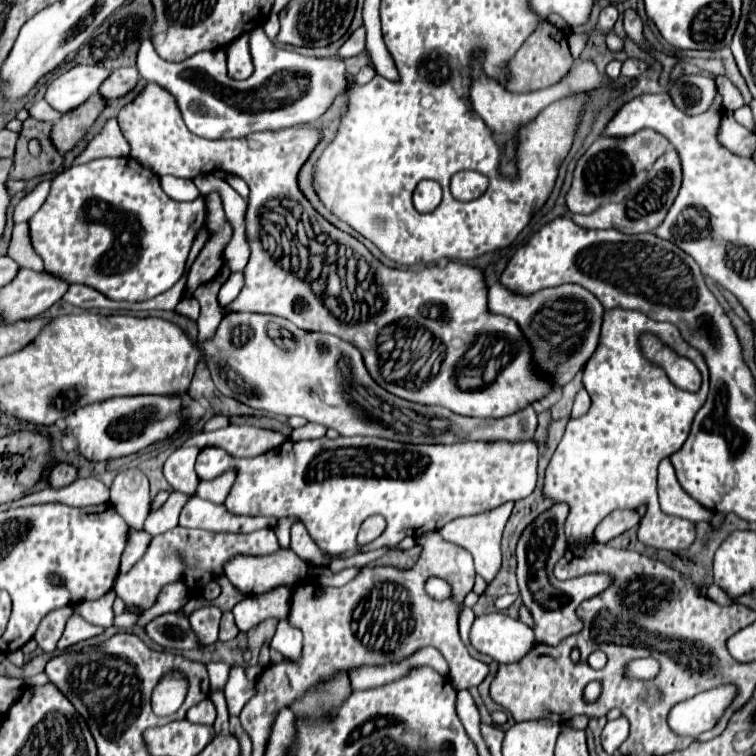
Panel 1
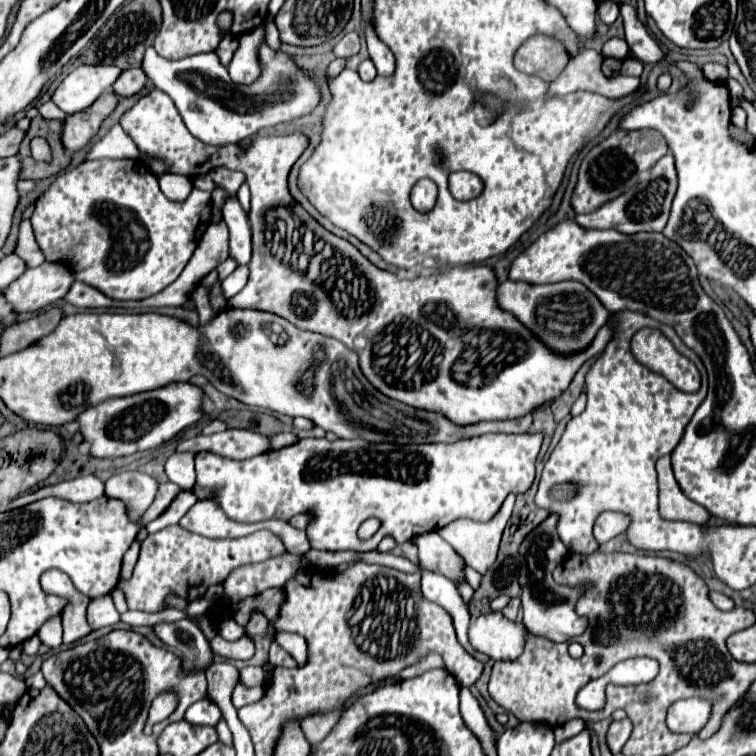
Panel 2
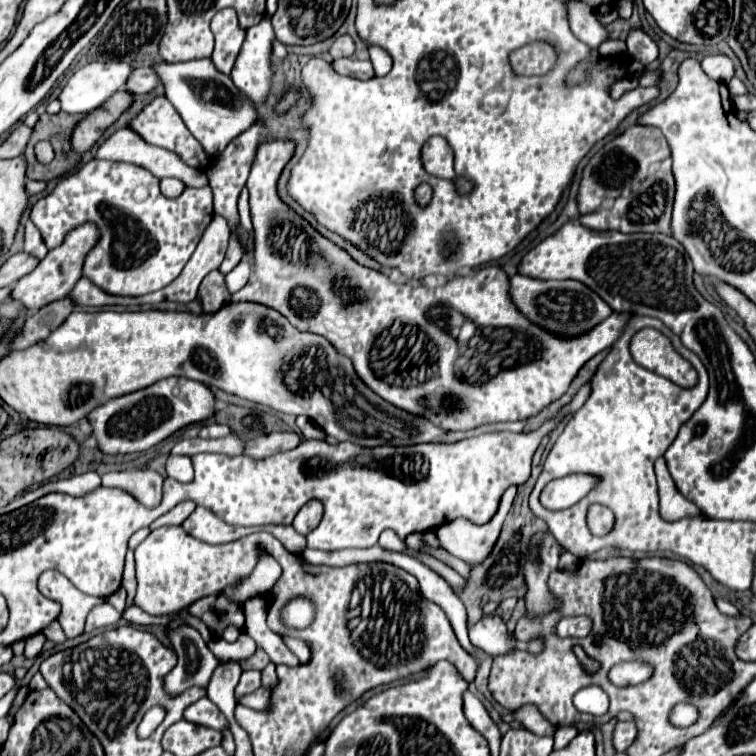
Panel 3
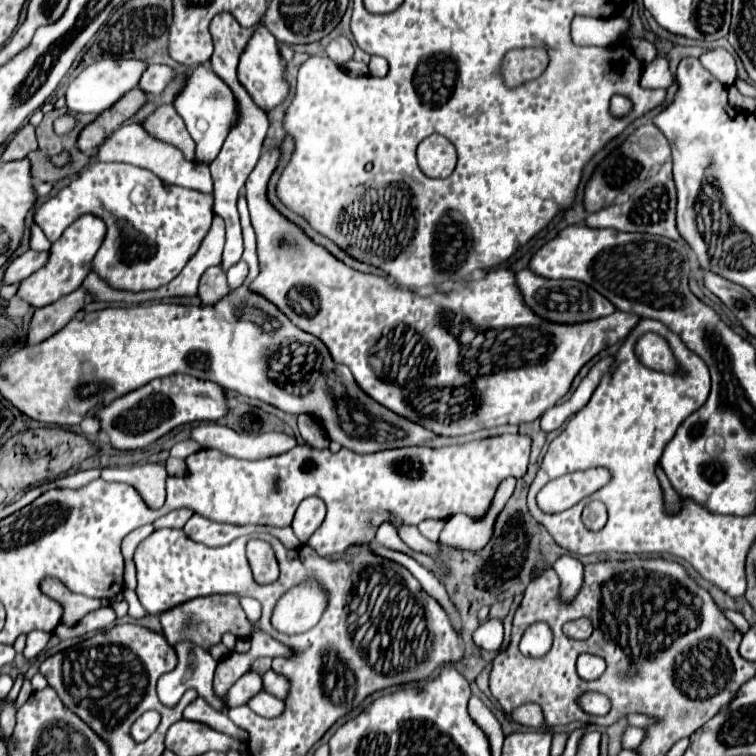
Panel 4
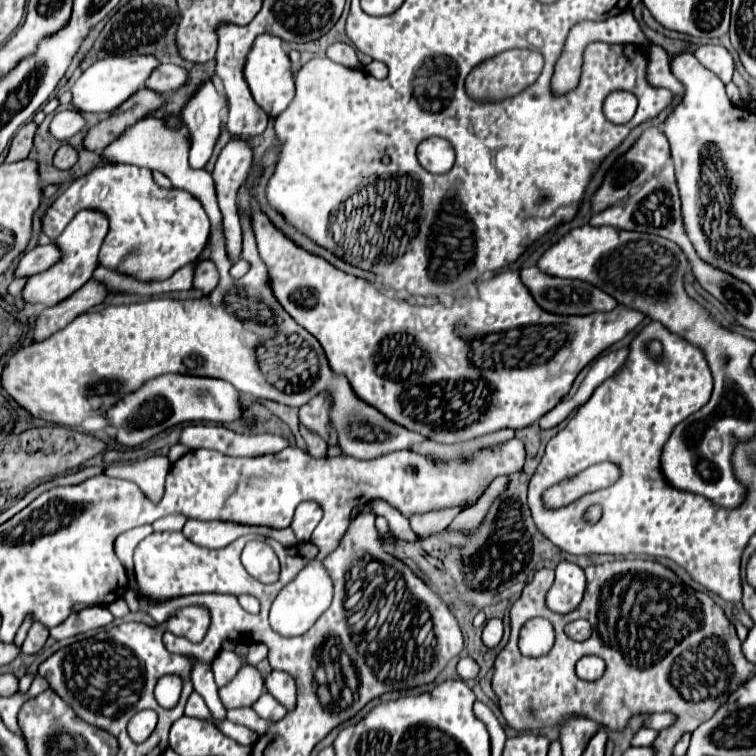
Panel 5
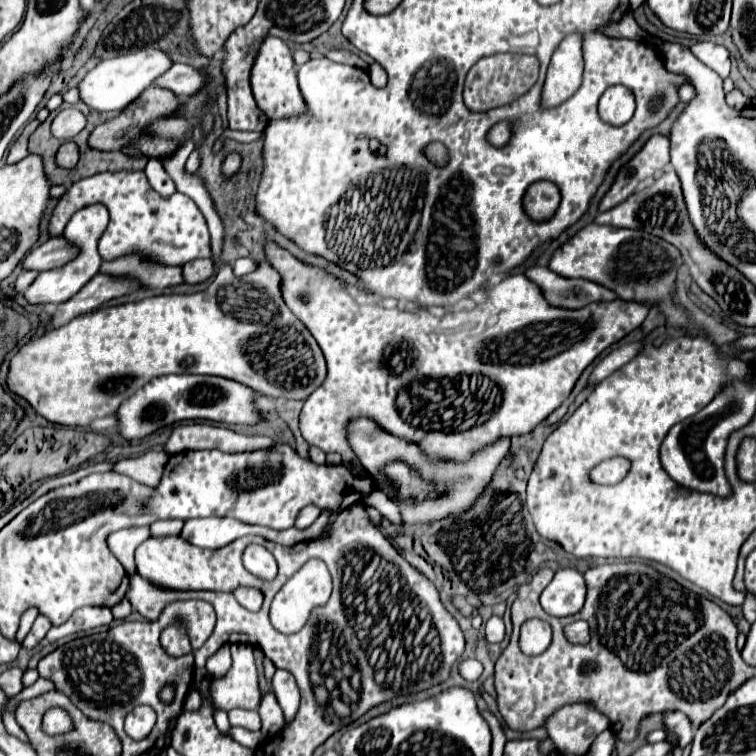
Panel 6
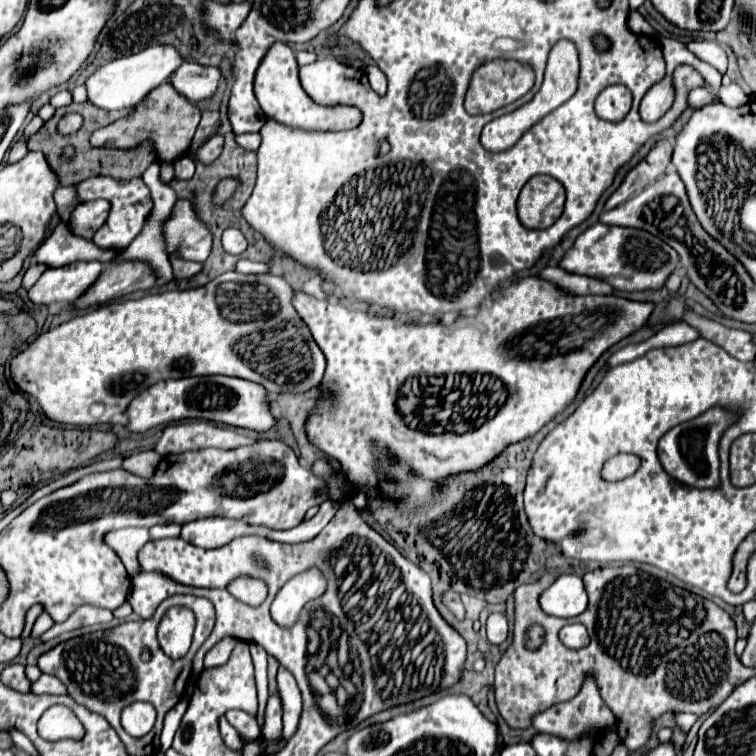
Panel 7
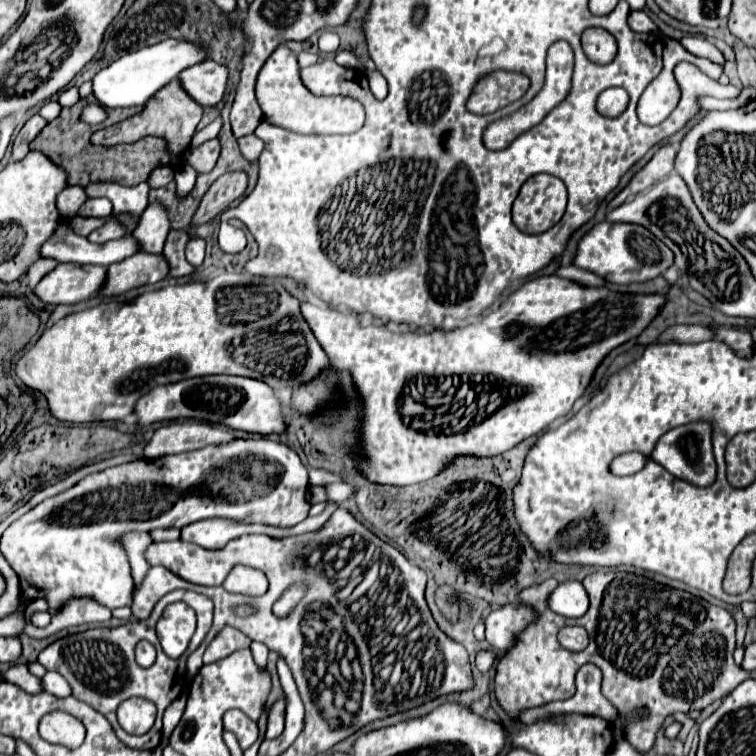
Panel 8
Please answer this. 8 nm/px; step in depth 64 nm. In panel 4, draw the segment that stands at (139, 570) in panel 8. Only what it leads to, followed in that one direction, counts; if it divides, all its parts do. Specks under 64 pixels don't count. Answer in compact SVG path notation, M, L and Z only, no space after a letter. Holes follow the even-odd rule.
M140 526L138 530L130 532L130 534L124 538L124 542L122 542L122 552L124 552L124 558L126 558L126 560L132 560L132 554L134 554L134 550L136 550L136 546L138 546L148 534L152 534L152 526Z

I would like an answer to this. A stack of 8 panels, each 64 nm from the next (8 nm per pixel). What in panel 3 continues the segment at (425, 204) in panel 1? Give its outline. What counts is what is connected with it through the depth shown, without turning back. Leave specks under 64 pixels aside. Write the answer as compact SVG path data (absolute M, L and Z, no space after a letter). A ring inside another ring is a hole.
M420 184L416 188L416 202L418 206L428 206L432 200L432 186L430 184Z

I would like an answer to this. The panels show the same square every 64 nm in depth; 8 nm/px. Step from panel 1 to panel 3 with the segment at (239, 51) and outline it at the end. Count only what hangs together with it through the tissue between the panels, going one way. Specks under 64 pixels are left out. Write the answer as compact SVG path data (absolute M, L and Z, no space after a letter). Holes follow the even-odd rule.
M266 16L260 24L246 30L242 50L232 68L232 82L252 100L256 106L263 105L272 93L272 24Z

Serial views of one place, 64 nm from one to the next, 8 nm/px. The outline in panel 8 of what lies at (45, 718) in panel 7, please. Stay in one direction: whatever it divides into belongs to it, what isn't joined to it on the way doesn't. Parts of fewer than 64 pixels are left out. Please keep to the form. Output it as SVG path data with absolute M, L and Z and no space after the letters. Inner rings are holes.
M56 710L40 720L39 734L49 742L62 744L68 748L78 748L84 742L86 728L72 714Z

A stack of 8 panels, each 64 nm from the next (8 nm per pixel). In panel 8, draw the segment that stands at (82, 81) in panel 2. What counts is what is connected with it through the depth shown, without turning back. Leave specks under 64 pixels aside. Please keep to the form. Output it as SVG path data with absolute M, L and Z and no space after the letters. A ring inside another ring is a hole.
M164 40L160 44L142 48L138 52L126 54L112 62L110 66L102 68L92 78L92 92L100 106L104 108L128 108L128 106L142 106L146 104L156 90L160 90L164 84L172 82L184 68L204 62L204 48L198 44L182 42L182 40Z

